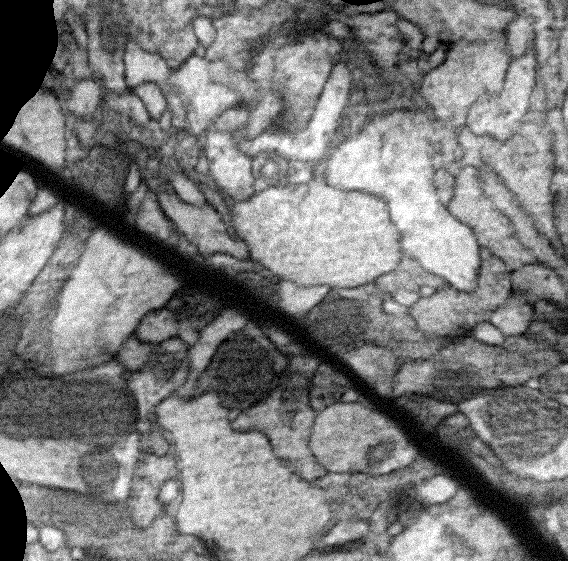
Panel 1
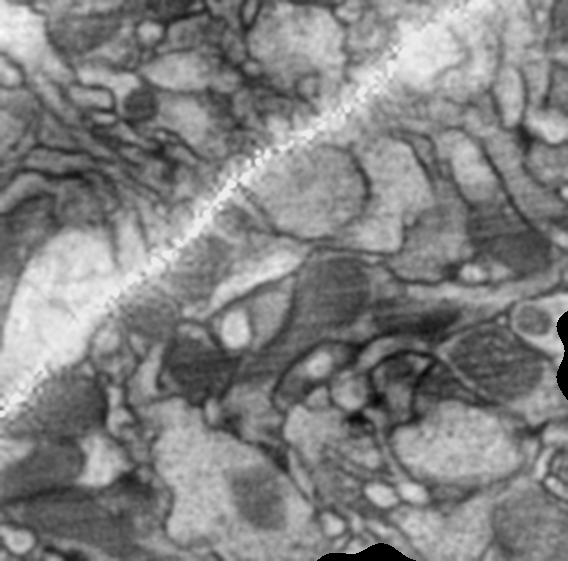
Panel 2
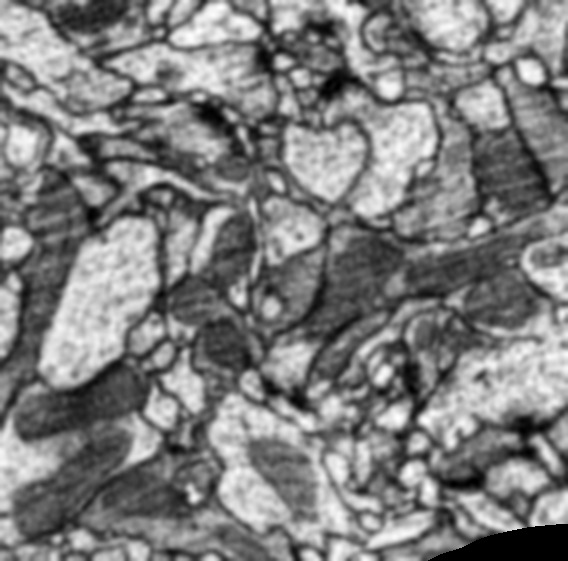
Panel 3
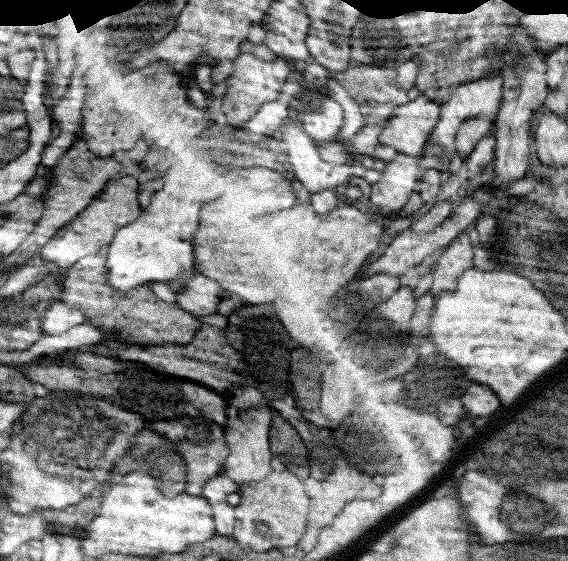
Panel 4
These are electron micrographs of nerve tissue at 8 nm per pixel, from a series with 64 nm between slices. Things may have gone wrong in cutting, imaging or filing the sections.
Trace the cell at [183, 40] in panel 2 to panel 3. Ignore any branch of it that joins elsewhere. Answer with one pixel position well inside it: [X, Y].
[182, 11]

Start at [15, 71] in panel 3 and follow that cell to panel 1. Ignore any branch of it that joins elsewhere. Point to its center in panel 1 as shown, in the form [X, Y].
[77, 27]

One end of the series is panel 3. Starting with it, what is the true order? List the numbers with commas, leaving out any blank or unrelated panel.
3, 2, 4, 1

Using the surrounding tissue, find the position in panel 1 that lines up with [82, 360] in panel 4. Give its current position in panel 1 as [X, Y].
[490, 356]

